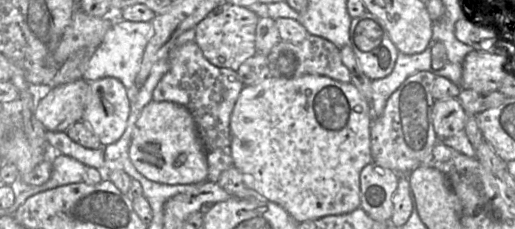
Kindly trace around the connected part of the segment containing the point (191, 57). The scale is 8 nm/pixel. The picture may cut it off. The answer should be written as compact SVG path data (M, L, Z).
M195 41L174 47L169 53L168 61L169 70L156 85L152 100L174 102L190 111L206 154L207 181L217 183L221 173L233 166L230 117L244 85L237 71L211 64Z

